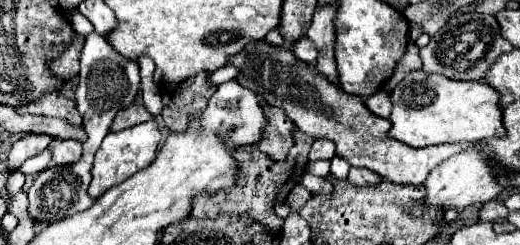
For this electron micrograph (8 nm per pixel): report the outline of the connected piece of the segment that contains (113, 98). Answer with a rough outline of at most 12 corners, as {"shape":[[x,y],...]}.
{"shape":[[85,37],[75,103],[93,159],[141,89],[139,65]]}

